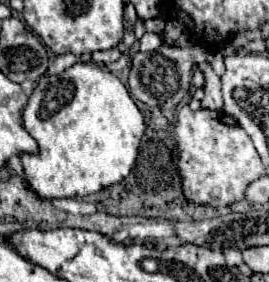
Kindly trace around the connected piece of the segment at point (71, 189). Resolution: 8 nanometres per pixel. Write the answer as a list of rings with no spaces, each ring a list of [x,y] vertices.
[[[78,62],[60,76],[42,78],[24,108],[24,128],[38,142],[38,154],[20,154],[28,188],[40,200],[88,196],[126,178],[138,156],[138,146],[144,134],[144,118],[126,86],[108,70],[96,64]]]

